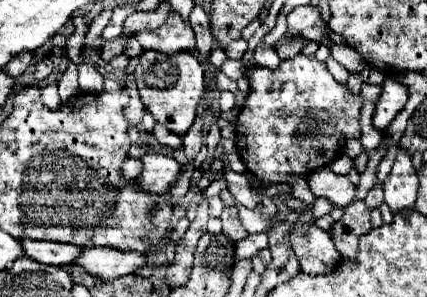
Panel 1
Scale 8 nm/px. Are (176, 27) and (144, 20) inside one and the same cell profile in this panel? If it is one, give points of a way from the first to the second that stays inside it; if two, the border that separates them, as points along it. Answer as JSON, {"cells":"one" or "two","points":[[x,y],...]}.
{"cells":"two","points":[[134,36],[136,32],[152,31],[158,29],[161,25],[164,25],[165,21],[167,20],[167,17],[170,15],[170,12],[172,10]]}

